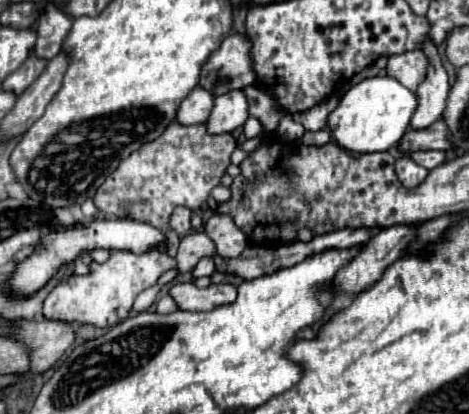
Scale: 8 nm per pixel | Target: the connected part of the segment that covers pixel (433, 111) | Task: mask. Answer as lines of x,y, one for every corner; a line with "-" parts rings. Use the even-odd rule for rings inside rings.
429,40
423,42
423,52
431,58
431,66
427,72
425,82
417,90
417,100
419,106
411,118
411,128
421,130
429,128
429,124
437,122
443,116
445,104
447,104
447,94
449,94
449,82
447,82
447,72
441,66
437,46
431,44

